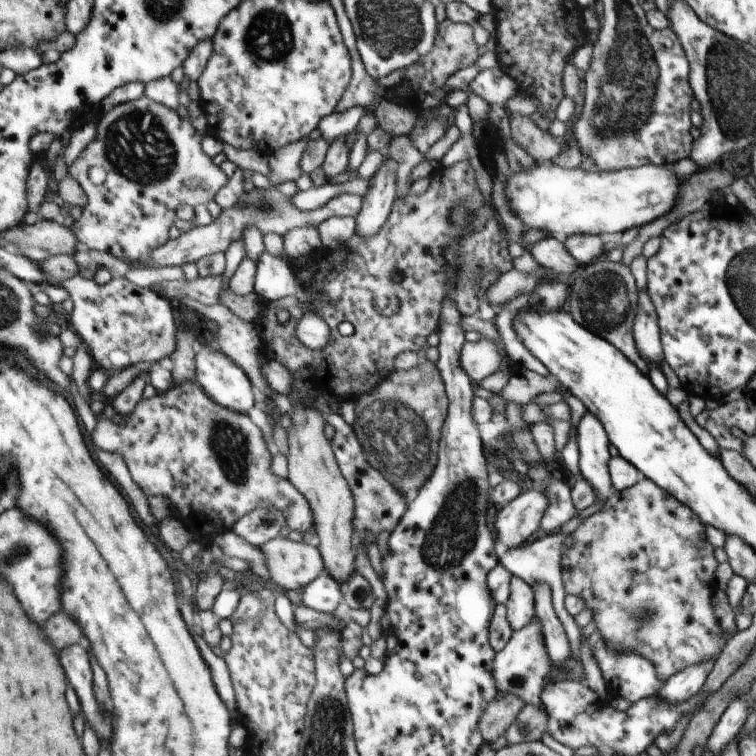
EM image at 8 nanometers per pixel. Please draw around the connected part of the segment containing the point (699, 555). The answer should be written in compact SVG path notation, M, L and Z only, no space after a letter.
M644 478L630 488L615 490L603 503L600 510L573 530L572 545L562 552L559 569L564 593L579 596L585 602L584 608L593 612L600 643L645 656L659 680L667 681L685 666L715 661L730 636L719 628L713 616L713 596L718 590L715 568L721 562L717 562L717 546L709 542L709 526L687 504Z

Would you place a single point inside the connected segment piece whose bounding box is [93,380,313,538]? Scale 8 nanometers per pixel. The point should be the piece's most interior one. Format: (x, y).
(210, 462)

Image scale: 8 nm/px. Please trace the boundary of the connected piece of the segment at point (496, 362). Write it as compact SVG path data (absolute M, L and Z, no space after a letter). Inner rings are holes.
M479 339L477 342L465 342L459 350L461 370L479 384L485 377L497 372L505 360L504 346L492 340Z

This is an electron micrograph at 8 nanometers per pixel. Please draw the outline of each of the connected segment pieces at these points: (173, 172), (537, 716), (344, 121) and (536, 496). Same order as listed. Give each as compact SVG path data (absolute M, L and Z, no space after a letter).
M149 96L115 106L97 124L97 132L96 137L69 166L70 176L81 184L88 195L88 204L81 218L68 228L88 249L110 253L128 262L145 258L151 250L170 242L169 230L177 220L179 206L207 205L215 201L217 194L231 181L203 152L204 136L199 130L195 131L191 120L181 118L175 110L154 102Z
M539 704L538 706L523 706L516 721L505 730L505 741L509 744L525 744L525 742L539 741L547 724L547 714Z
M353 106L343 113L329 114L319 120L316 135L327 144L335 142L341 136L347 136L355 130L359 119L363 115L361 106Z
M528 489L515 496L506 506L499 508L493 522L494 540L507 548L520 548L531 534L539 529L539 522L547 508L547 496L540 489Z

